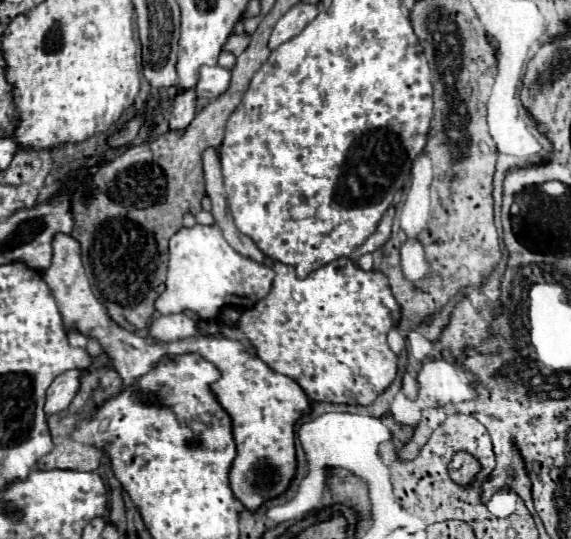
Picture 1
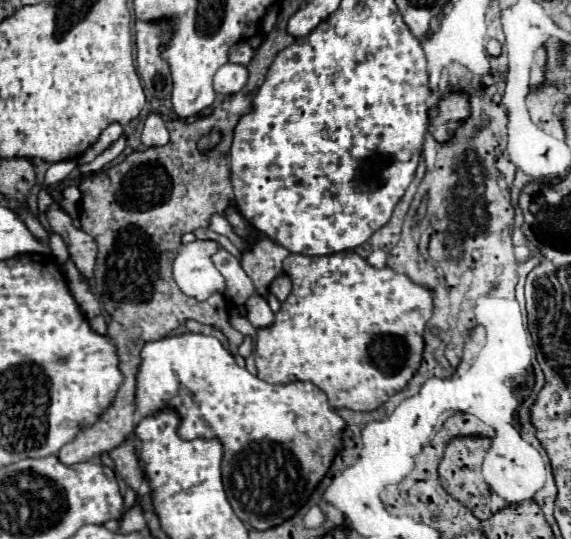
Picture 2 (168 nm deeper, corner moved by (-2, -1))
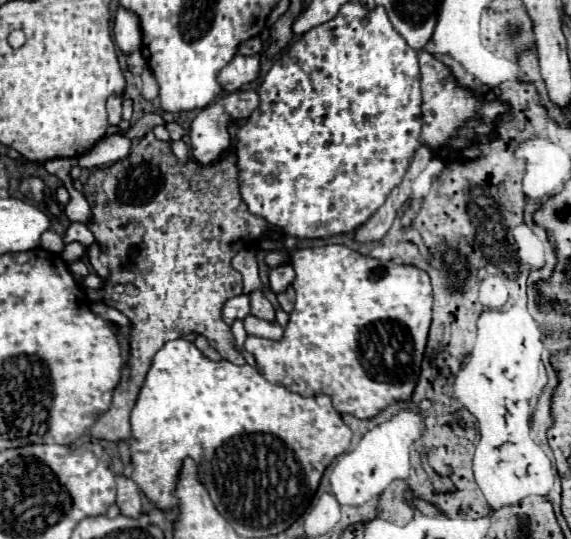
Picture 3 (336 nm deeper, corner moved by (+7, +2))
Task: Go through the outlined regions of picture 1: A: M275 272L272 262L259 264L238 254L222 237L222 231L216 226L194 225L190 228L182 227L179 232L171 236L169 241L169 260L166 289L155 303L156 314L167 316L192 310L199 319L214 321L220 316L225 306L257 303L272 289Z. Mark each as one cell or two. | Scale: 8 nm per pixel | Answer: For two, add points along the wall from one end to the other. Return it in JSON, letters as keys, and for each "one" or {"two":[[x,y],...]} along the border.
{"A":"one"}

